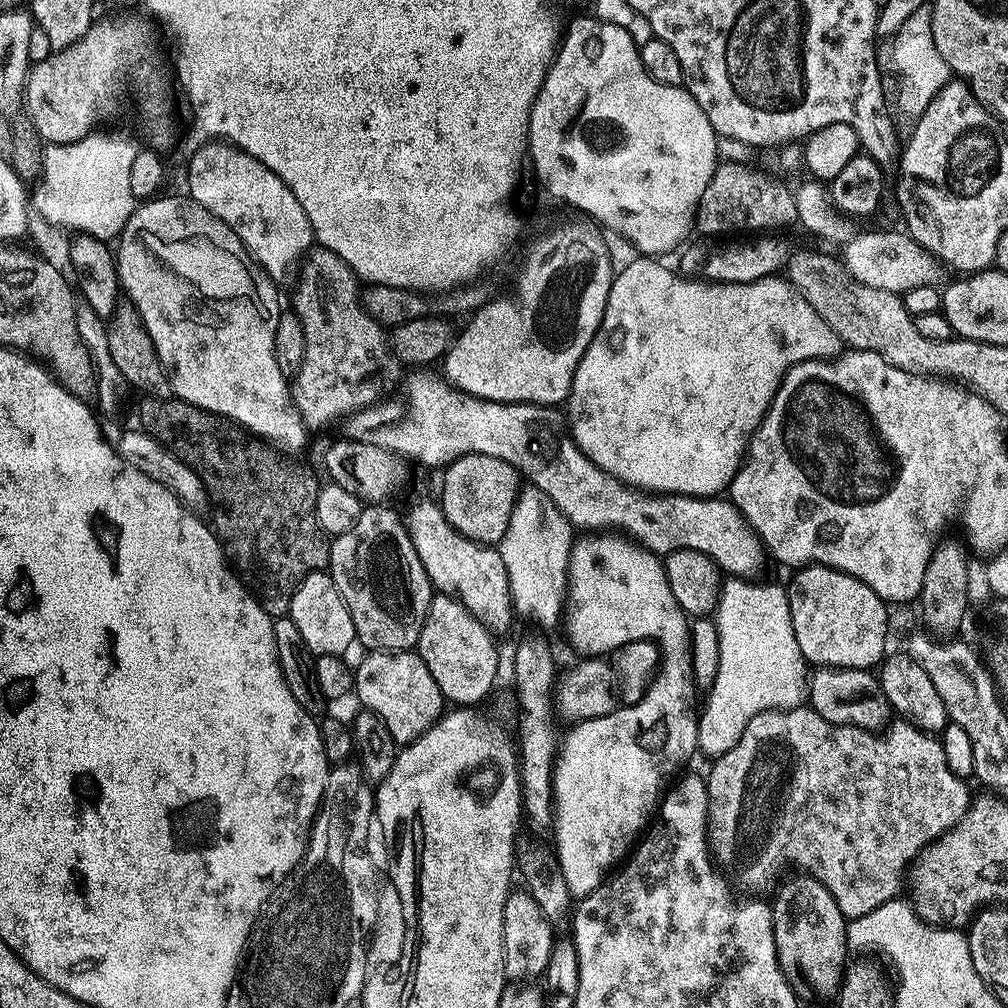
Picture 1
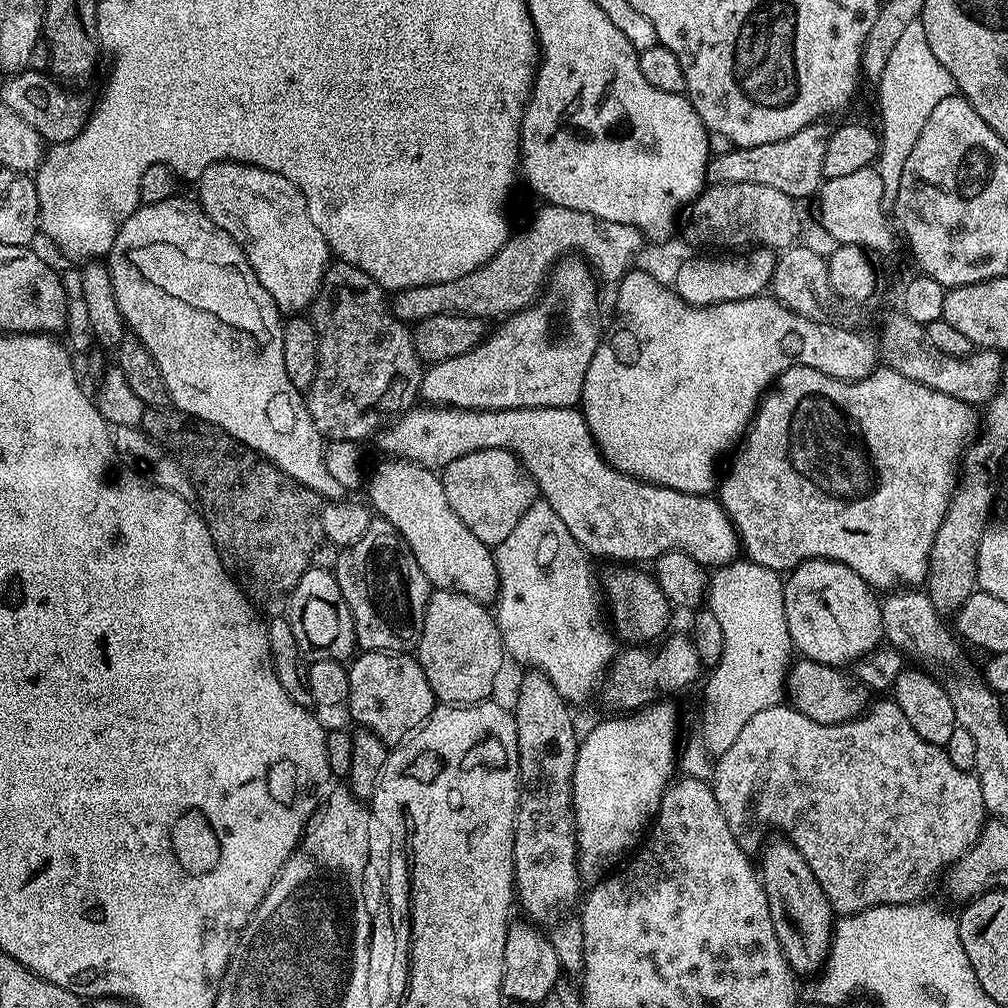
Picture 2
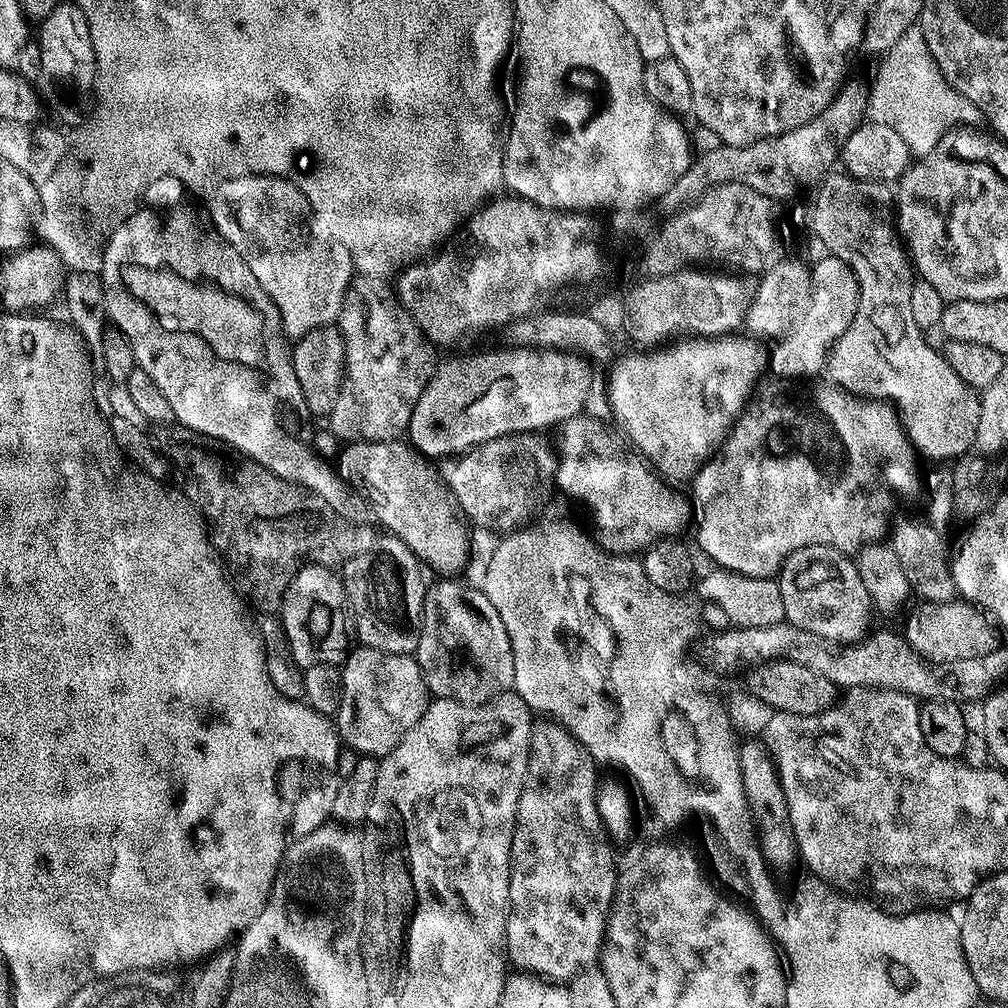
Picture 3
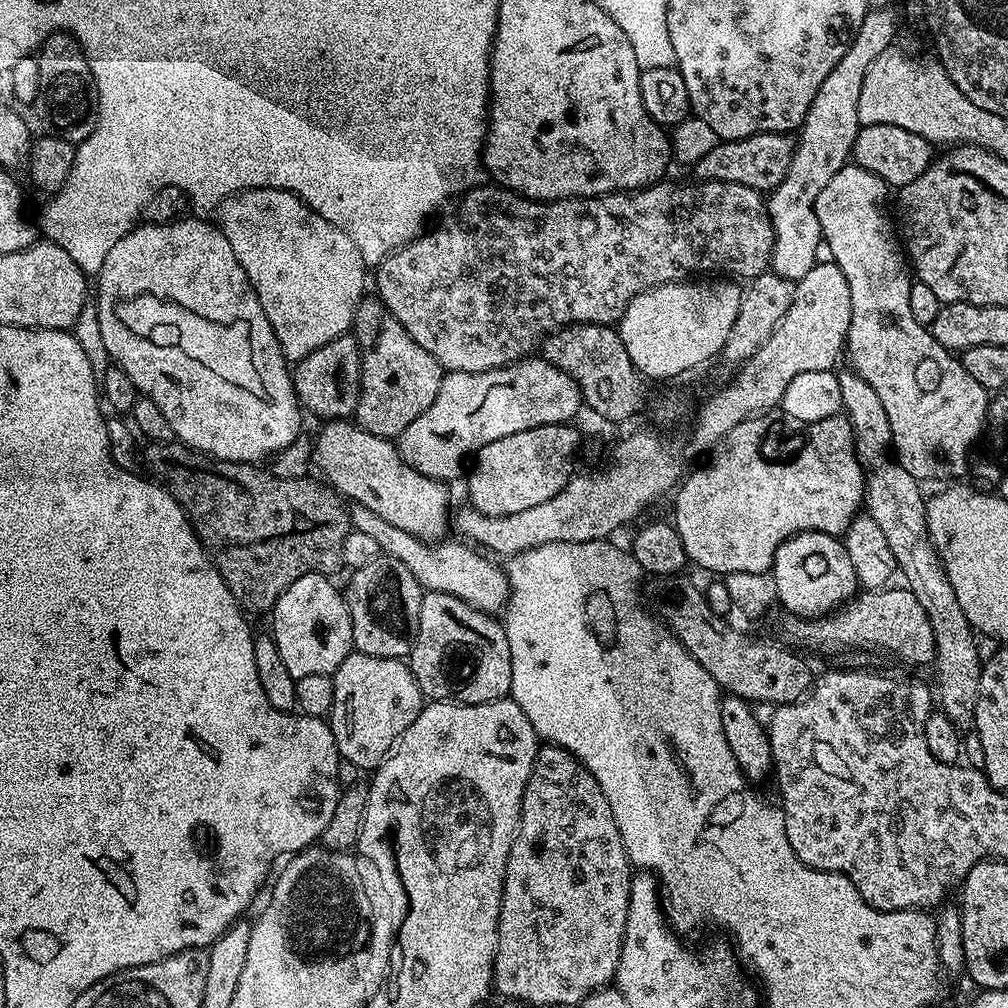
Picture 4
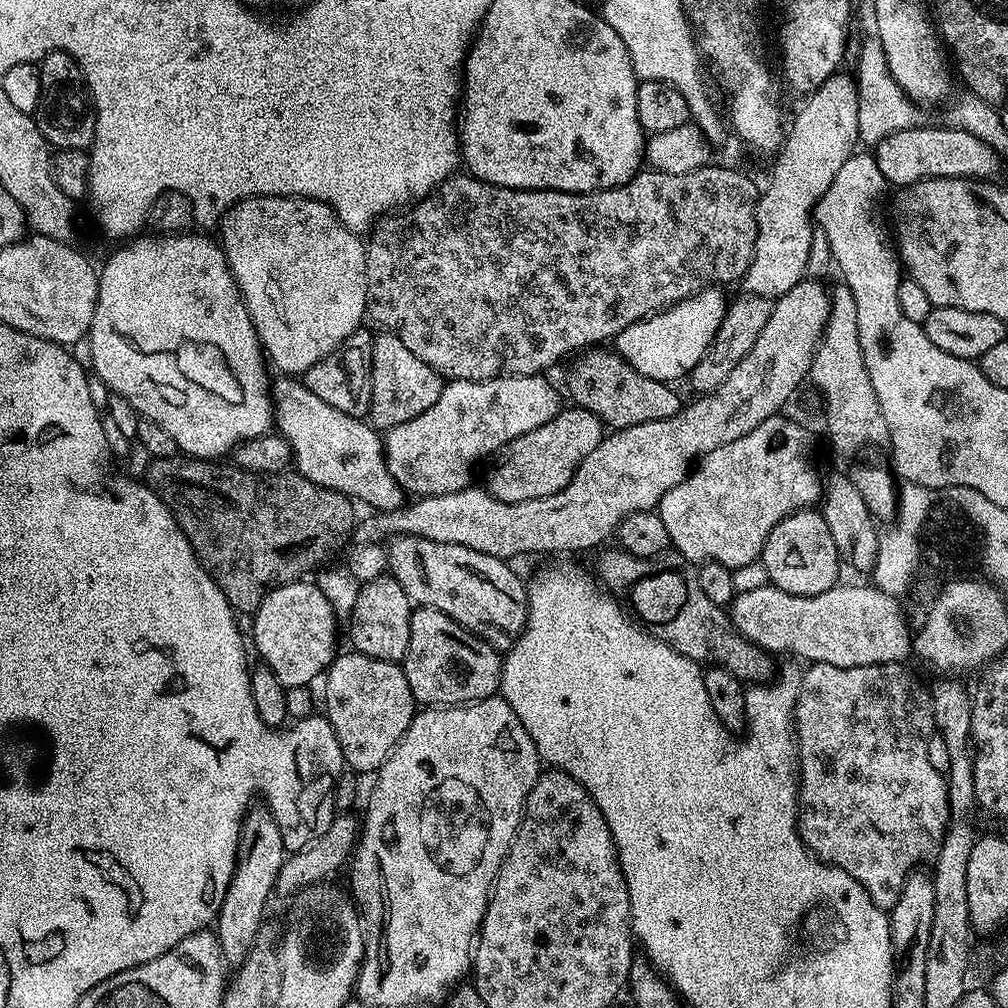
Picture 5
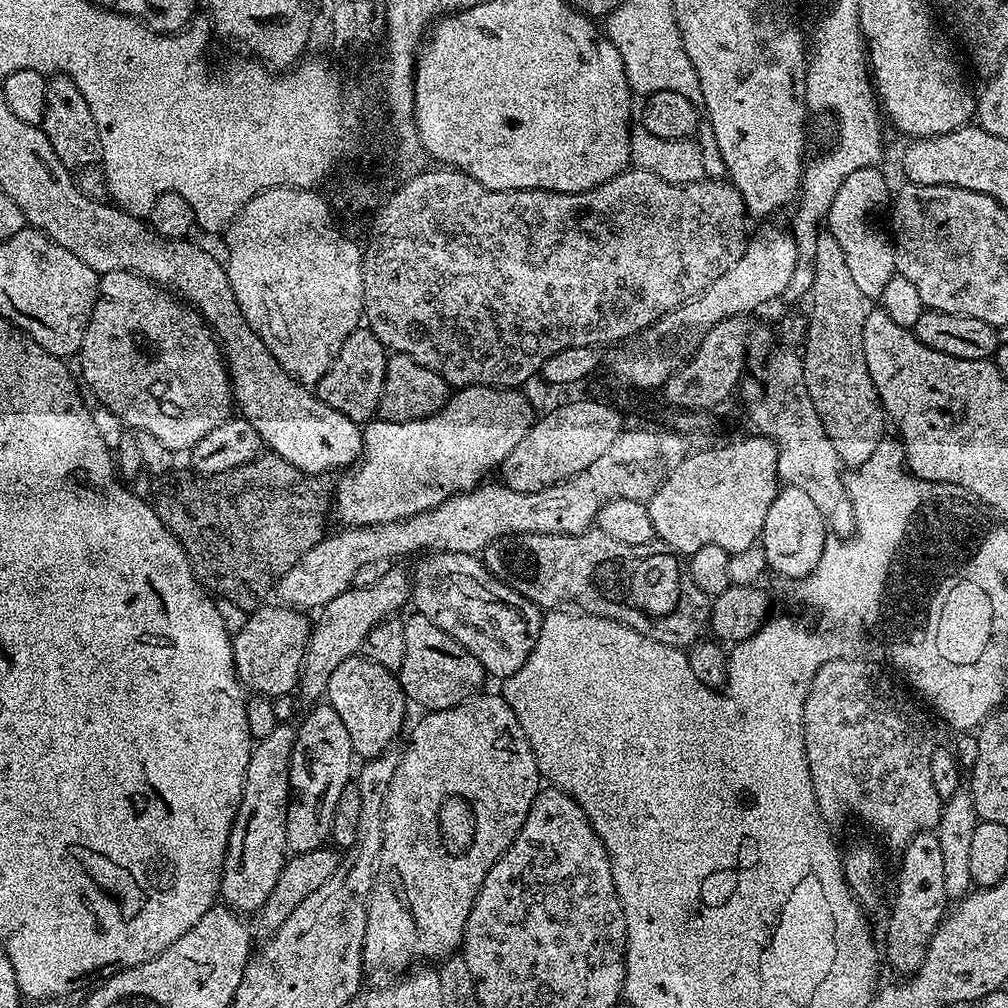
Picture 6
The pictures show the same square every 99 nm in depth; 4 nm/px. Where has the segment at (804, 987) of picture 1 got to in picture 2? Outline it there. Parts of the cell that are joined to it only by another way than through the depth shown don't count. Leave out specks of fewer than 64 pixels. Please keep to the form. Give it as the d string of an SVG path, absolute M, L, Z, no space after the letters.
M780 838L773 844L765 843L764 857L758 860L758 875L764 885L764 893L770 906L770 918L774 922L774 934L782 946L782 954L789 968L797 977L819 973L828 958L832 946L834 913L828 895L822 890L814 870L802 858L791 840Z

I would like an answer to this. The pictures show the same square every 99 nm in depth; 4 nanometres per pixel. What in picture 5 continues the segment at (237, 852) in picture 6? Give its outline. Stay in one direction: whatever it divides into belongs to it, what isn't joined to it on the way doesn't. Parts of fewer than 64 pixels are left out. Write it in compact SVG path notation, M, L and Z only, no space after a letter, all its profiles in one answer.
M266 806L249 807L240 827L240 841L236 855L236 869L230 878L226 898L214 921L214 935L220 943L225 965L239 966L256 947L256 939L262 934L260 923L268 908L268 899L273 899L276 879L284 865L286 849L274 814Z

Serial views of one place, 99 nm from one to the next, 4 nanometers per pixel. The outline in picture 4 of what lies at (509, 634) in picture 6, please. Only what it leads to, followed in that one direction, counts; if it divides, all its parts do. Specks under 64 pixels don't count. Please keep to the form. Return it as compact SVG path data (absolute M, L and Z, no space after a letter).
M353 503L351 507L351 527L362 534L370 534L370 538L378 542L383 555L392 556L398 562L402 562L402 566L406 566L406 570L414 574L421 589L442 594L454 594L454 598L465 600L468 605L480 612L500 614L505 611L509 594L508 574L501 565L499 568L495 564L497 563L495 559L481 554L475 547L467 543L455 544L452 538L445 538L439 542L420 540L414 534L406 534L406 530L398 530L398 526L390 526L390 522L386 522L386 518L378 518L374 510L366 510L357 503Z

